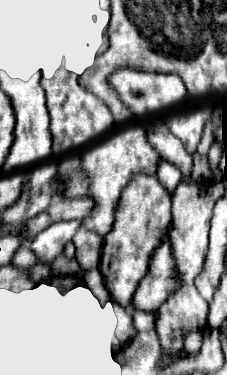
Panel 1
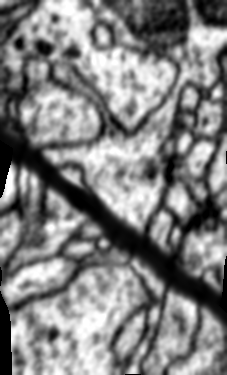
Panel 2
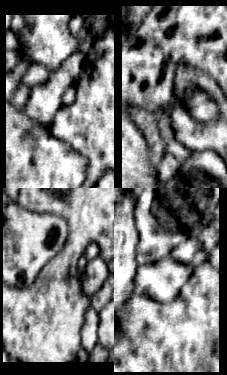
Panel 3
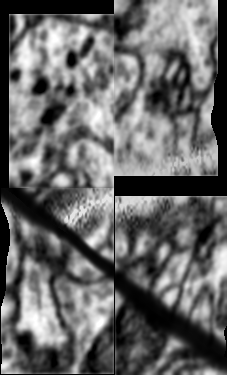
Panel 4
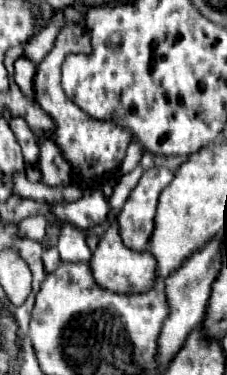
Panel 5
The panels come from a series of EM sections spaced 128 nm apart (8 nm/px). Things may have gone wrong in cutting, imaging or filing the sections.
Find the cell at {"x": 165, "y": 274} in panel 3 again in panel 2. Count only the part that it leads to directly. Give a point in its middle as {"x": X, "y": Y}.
{"x": 43, "y": 278}

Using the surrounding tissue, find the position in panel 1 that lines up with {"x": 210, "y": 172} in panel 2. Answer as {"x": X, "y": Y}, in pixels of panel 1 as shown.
{"x": 212, "y": 134}

